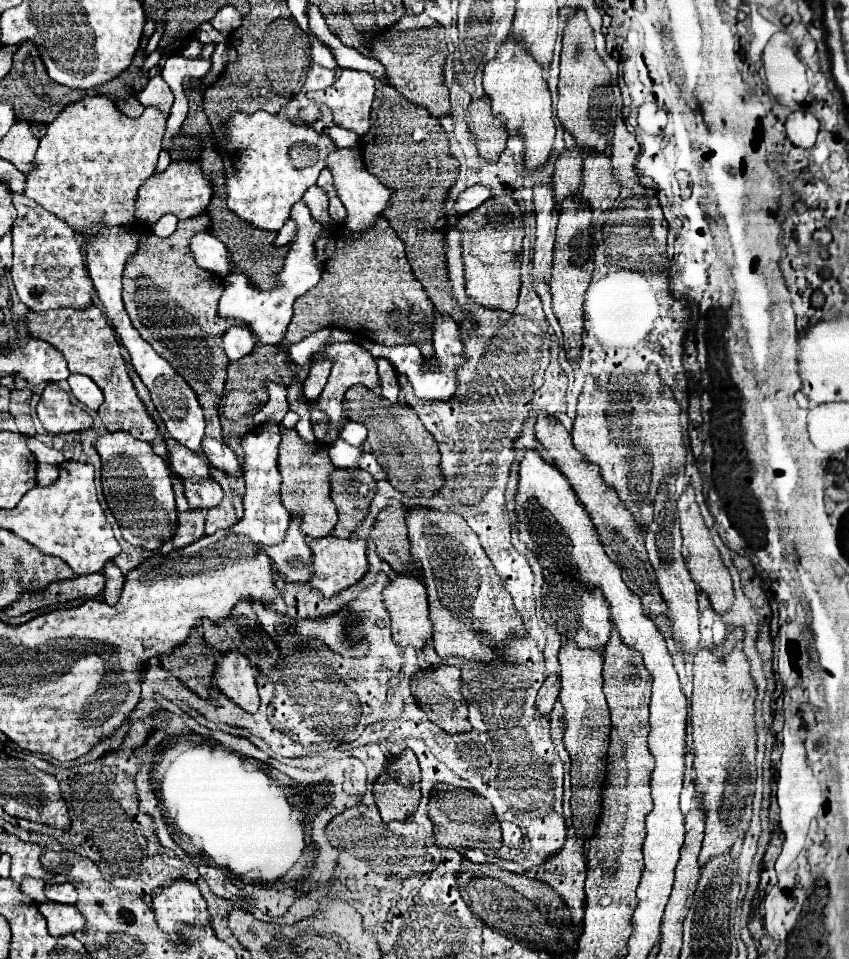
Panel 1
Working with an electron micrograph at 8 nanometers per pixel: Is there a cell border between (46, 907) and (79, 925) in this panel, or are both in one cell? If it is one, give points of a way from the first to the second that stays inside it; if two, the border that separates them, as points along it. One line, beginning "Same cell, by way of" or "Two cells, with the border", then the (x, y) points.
Same cell, by way of (65, 923)

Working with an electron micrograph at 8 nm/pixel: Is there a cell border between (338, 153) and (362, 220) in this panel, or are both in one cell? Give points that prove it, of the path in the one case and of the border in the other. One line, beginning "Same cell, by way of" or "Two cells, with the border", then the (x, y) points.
Same cell, by way of (353, 187)

